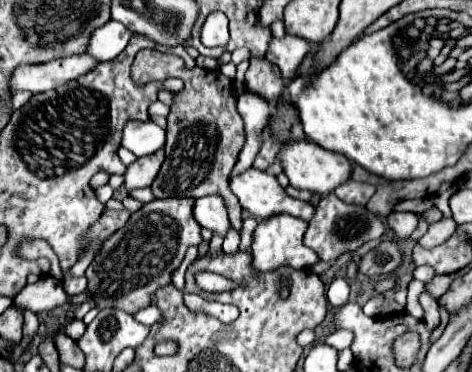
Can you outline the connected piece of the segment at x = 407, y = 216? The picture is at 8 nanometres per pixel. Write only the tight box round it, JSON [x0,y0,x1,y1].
[387,211,419,239]

